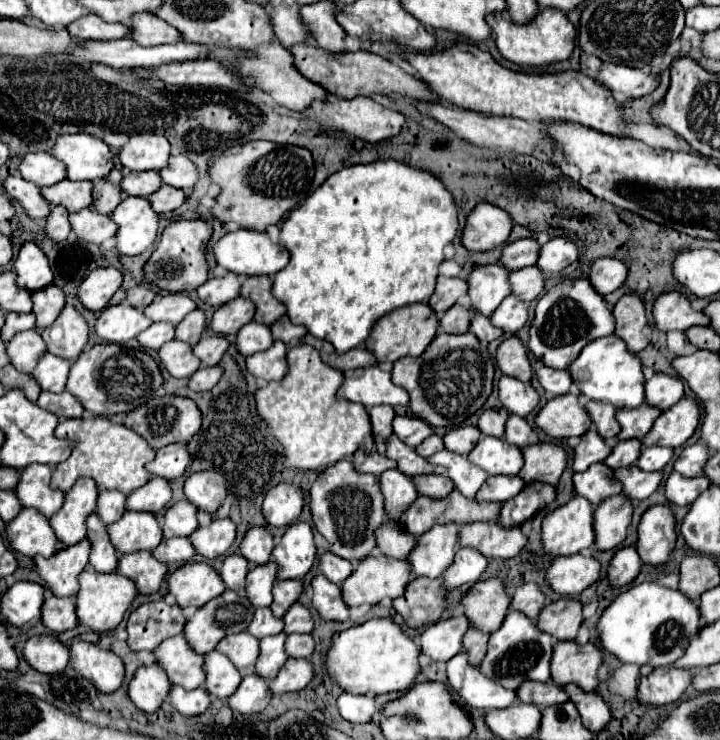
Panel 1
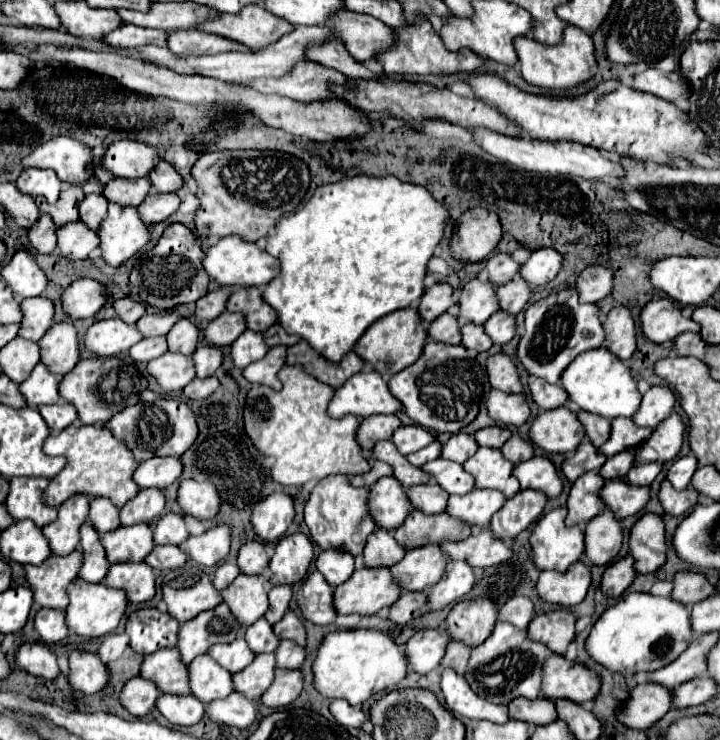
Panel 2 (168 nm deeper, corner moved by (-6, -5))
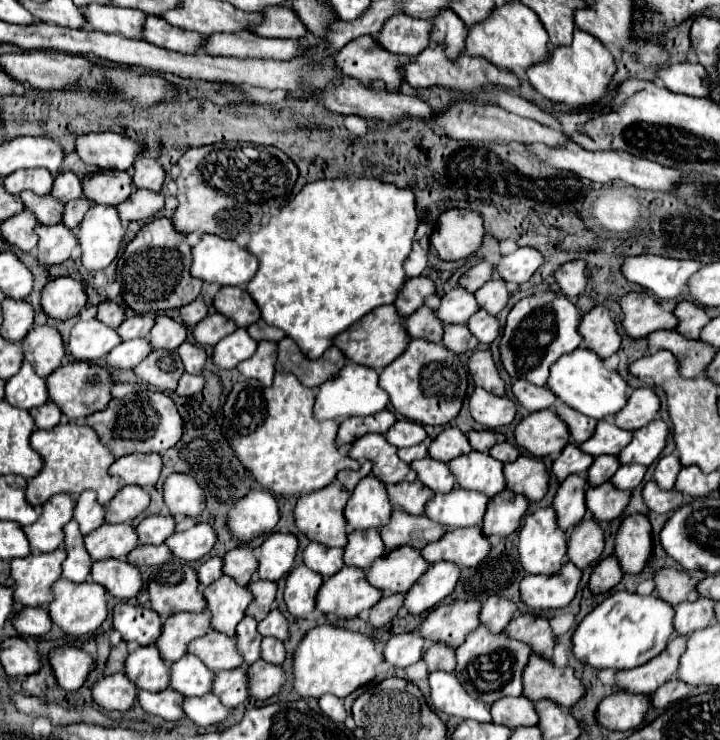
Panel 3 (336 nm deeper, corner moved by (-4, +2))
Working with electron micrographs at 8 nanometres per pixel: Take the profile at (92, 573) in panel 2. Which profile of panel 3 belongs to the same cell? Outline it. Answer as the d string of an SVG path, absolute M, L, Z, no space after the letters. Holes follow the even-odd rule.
M75 520L65 526L65 550L67 560L63 562L63 578L71 582L85 582L89 578L93 558L85 550L85 536L79 532L79 524Z

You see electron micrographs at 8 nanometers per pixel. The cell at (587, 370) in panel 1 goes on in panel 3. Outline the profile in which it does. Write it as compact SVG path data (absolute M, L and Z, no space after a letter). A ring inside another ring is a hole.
M577 348L571 354L561 356L553 366L547 380L547 386L555 392L557 398L561 398L567 406L575 408L577 412L583 412L591 418L605 418L615 416L623 404L627 404L627 382L615 372L605 368L603 358L599 358L593 350Z

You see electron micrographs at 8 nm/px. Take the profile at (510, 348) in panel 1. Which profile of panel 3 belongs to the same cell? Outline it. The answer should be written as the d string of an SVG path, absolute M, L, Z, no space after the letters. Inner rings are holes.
M475 350L471 354L469 372L471 372L477 386L485 388L487 392L499 394L499 396L505 394L505 380L501 378L489 350Z

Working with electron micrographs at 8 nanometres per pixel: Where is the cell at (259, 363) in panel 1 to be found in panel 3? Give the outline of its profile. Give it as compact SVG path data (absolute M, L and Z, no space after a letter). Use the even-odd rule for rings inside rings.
M259 342L257 352L249 358L243 360L237 370L247 376L261 380L263 384L271 386L273 384L273 374L275 374L275 360L277 360L277 344L275 342Z

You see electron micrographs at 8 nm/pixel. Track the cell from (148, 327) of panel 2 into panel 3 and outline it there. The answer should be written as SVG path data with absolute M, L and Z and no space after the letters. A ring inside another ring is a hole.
M131 314L129 318L123 320L119 326L119 336L121 340L131 340L131 338L147 338L151 328L155 326L155 316L153 314Z

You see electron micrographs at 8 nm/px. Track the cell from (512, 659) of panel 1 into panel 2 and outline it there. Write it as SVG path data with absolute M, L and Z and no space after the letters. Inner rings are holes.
M495 623L489 639L471 651L465 679L477 695L489 699L497 705L507 705L515 697L537 699L541 693L541 675L543 675L543 661L551 655L551 651L537 641L531 641L525 631L509 625L509 623Z

